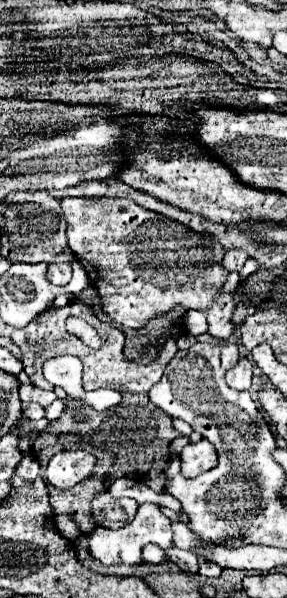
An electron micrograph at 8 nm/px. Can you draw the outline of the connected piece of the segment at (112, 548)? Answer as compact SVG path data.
M140 504L138 506L138 514L136 514L136 518L130 524L118 529L97 526L88 534L88 537L90 554L92 557L98 558L106 566L118 564L118 562L122 562L122 564L140 564L142 562L142 554L140 552L142 552L142 546L146 546L146 544L156 544L164 552L168 552L174 546L172 522L170 522L170 518L164 516L162 508L156 506L156 504Z

